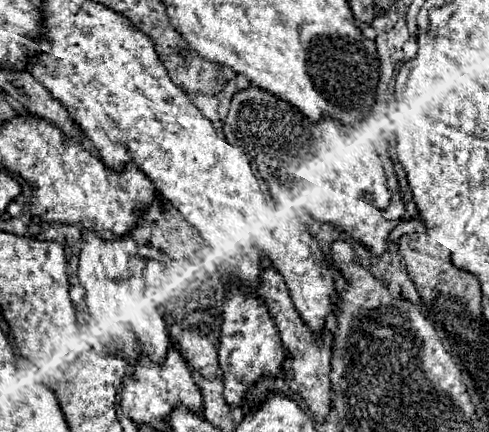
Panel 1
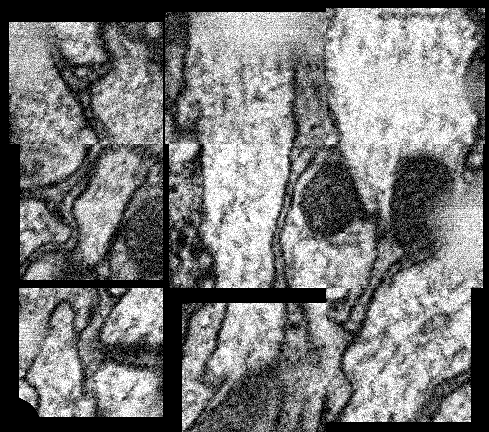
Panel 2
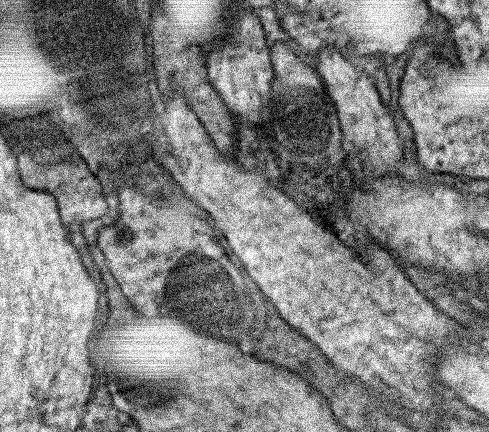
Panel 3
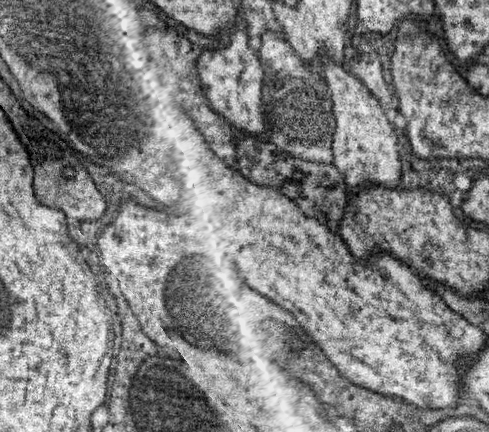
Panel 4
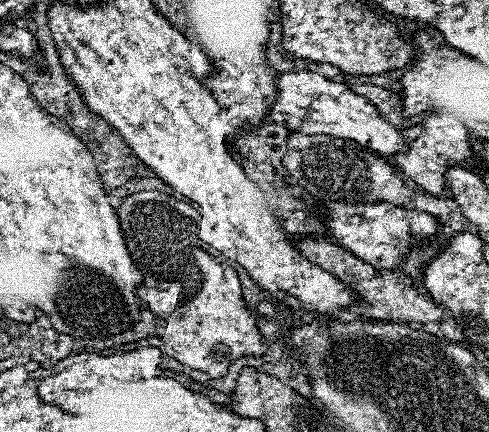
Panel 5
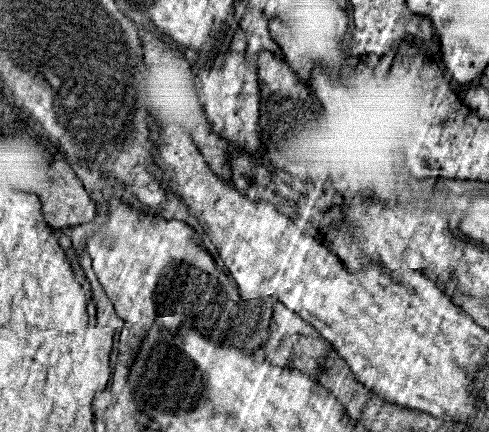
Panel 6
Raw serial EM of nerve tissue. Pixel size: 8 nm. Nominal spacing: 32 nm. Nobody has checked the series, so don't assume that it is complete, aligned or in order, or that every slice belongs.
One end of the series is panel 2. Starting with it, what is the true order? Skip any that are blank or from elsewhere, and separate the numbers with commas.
2, 3, 5, 1, 6, 4

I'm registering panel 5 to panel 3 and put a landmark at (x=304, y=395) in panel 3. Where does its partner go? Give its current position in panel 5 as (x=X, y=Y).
(x=68, y=142)

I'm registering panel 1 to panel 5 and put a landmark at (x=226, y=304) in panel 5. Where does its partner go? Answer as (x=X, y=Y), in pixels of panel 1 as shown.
(x=340, y=210)

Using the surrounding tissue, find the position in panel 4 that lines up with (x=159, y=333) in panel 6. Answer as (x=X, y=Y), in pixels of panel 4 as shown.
(x=156, y=353)

